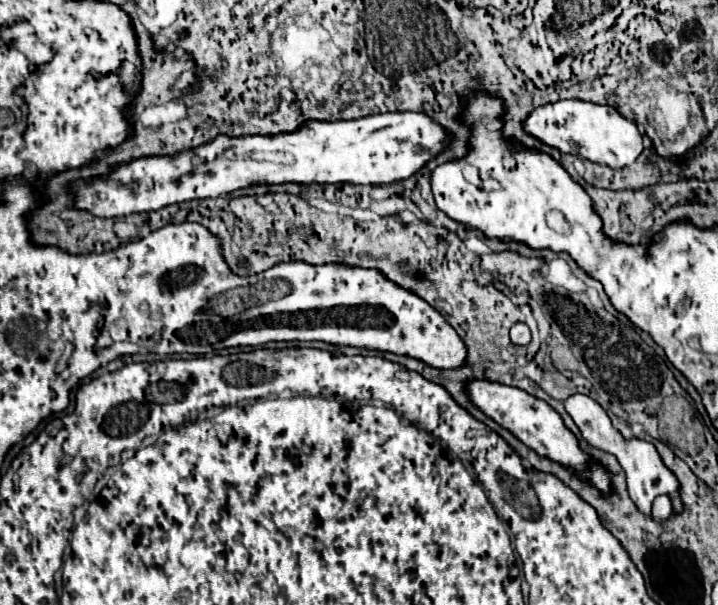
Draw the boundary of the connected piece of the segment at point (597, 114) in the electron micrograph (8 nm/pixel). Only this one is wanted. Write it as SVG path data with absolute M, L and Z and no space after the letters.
M560 100L554 104L544 104L526 118L524 128L528 134L540 138L548 146L558 148L560 152L574 156L580 154L590 162L610 168L630 166L644 150L642 134L634 122L626 120L610 106L600 106L584 100Z

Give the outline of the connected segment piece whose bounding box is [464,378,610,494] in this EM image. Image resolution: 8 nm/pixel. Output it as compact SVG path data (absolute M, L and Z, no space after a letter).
M472 378L472 380L466 382L464 390L466 390L470 402L480 412L490 416L500 426L508 428L518 440L522 440L526 446L534 448L536 454L546 456L550 460L556 460L556 462L572 468L578 476L588 478L602 494L608 494L610 472L606 472L606 468L602 468L600 464L590 464L590 458L578 448L576 436L562 424L560 414L554 408L550 408L544 400L538 400L536 396L530 396L528 392L524 392L520 388L490 382L490 380L474 380Z

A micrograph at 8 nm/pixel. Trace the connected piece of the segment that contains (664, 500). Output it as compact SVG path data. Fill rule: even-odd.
M660 495L655 498L654 504L652 504L652 514L654 514L656 520L665 520L672 512L672 502L667 495Z

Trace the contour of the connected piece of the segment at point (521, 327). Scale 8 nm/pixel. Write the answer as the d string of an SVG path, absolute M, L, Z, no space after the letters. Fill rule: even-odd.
M522 322L514 324L512 330L510 330L510 340L512 340L514 344L518 344L518 346L528 344L528 342L530 342L530 328L528 328L526 324L522 324Z

